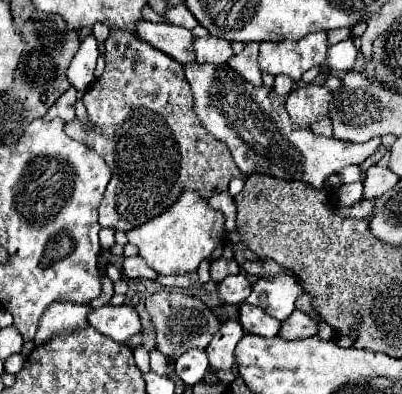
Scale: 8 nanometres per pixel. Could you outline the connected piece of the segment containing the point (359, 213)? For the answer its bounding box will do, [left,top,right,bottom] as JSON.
[333,199,375,219]

